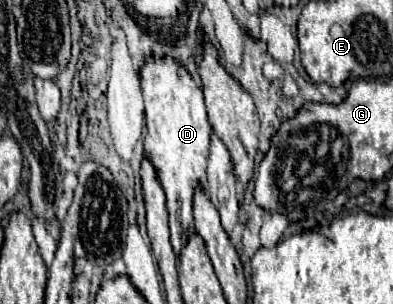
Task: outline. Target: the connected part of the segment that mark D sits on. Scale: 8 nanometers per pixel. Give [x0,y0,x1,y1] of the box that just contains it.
[140,58,210,256]

